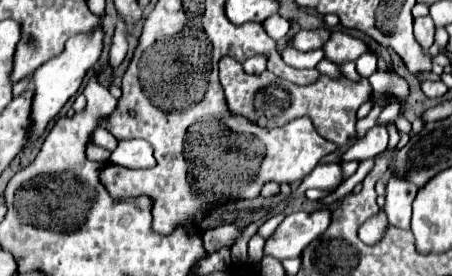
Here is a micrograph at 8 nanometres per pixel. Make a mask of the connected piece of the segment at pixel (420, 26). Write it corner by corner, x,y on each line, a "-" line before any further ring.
422,16
414,20
414,36
416,42
422,46
422,50
428,52
428,48
434,44
434,22
430,16

